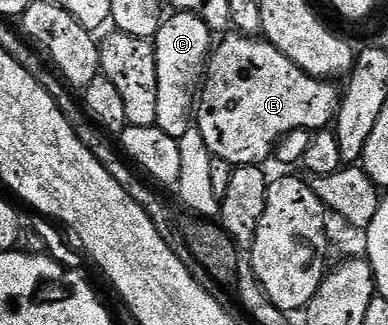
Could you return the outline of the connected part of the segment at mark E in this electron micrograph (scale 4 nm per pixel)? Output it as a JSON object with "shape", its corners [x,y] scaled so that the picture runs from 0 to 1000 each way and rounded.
{"shape":[[[590,95],[546,142],[536,172],[503,326],[503,394],[523,415],[523,440],[534,440],[552,483],[585,489],[585,502],[603,514],[680,511],[683,492],[706,480],[714,449],[745,406],[763,397],[825,403],[861,382],[881,277],[858,262],[866,258],[856,246],[781,222],[768,200],[750,194],[750,182],[740,182],[740,169],[670,111]]]}

